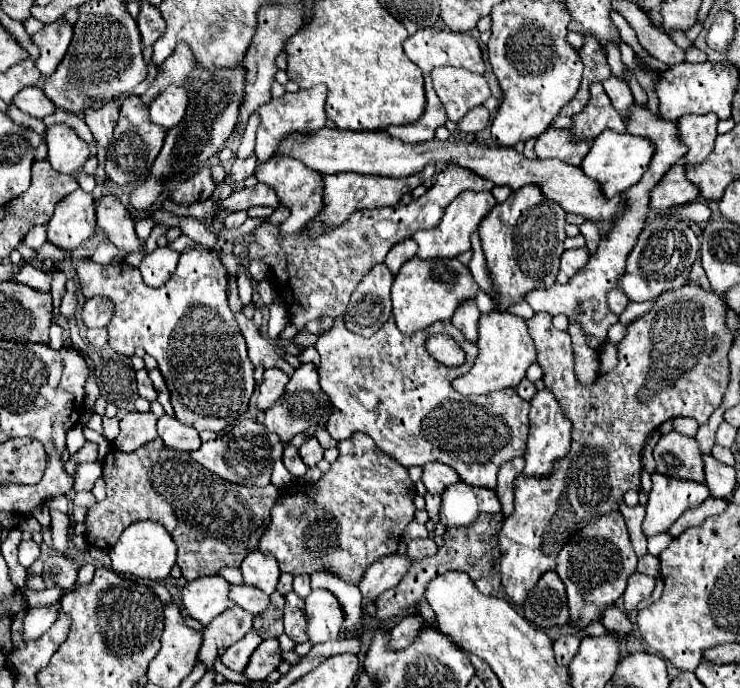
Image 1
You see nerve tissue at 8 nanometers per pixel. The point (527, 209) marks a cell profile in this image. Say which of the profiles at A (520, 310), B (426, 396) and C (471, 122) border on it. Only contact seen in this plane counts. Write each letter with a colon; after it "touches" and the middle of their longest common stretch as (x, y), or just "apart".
A: touches (514, 303)
B: apart
C: apart

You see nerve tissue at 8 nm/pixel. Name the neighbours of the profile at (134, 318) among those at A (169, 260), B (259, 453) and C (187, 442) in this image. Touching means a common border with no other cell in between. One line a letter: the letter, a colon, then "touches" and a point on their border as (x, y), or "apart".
A: touches (164, 282)
B: touches (226, 428)
C: touches (185, 423)

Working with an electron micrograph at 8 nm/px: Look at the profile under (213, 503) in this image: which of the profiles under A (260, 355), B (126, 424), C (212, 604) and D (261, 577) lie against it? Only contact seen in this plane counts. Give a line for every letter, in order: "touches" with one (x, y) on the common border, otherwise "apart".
A: apart
B: touches (136, 448)
C: touches (202, 576)
D: touches (246, 556)

